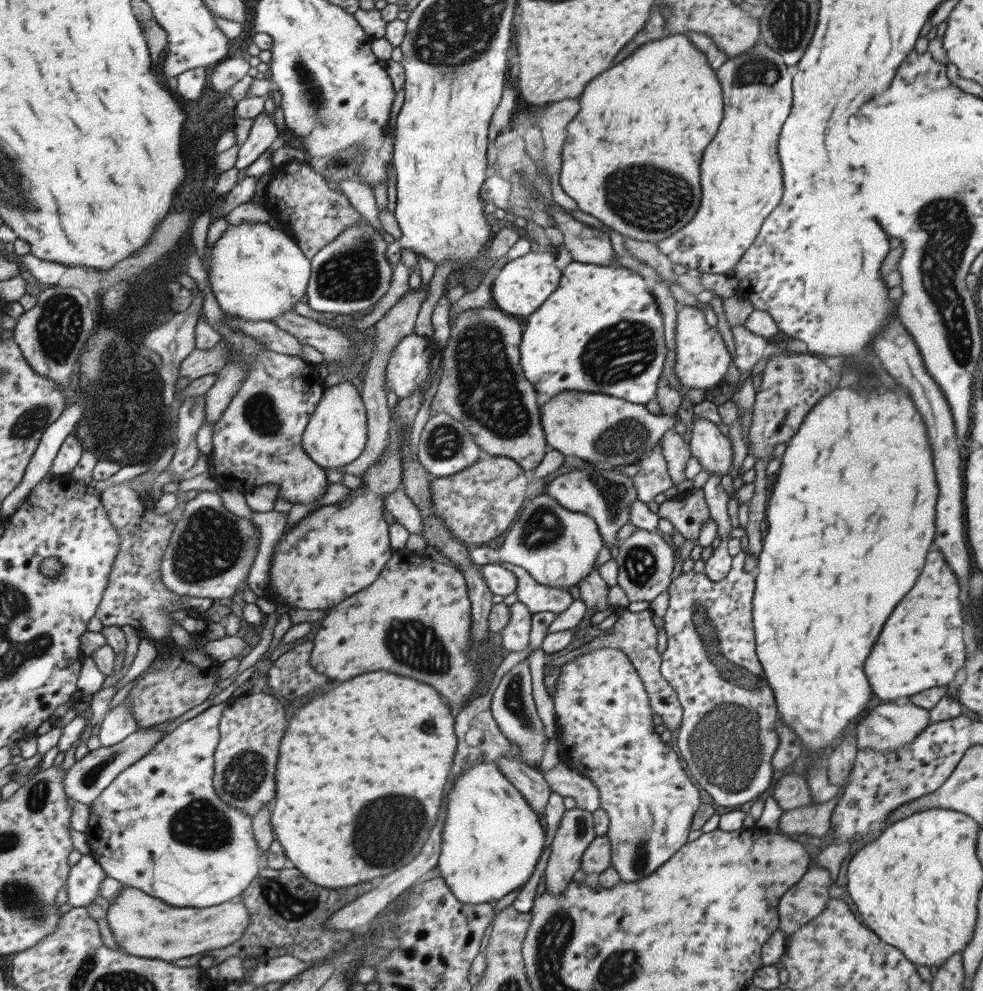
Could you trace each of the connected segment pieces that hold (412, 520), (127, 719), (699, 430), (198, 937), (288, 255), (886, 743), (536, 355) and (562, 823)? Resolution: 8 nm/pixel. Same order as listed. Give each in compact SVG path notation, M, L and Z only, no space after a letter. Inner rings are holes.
M401 488L387 493L384 496L383 504L385 510L393 516L394 522L401 524L407 530L408 534L419 534L423 536L423 525L418 508L404 494Z
M124 700L105 714L97 734L101 747L113 746L138 730L128 704Z
M691 419L691 440L688 443L690 456L710 475L716 474L721 477L723 474L733 474L732 449L728 438L709 420Z
M123 887L115 898L111 899L105 921L113 935L113 941L125 953L137 958L151 958L151 960L157 958L157 960L170 963L173 960L193 956L193 954L207 954L214 948L223 948L239 940L243 936L244 929L249 926L249 913L238 899L206 908L175 907L147 896L136 888Z
M274 223L229 225L210 248L209 287L223 314L232 317L272 322L273 317L305 299L309 275L310 259Z
M889 701L871 708L863 718L859 717L856 721L856 748L876 750L881 754L889 751L898 752L930 723L927 711L913 703L897 706Z
M572 260L560 270L555 290L527 316L518 351L523 374L536 392L548 397L563 391L605 393L633 404L645 405L655 397L663 368L666 353L663 321L653 293L635 270Z
M577 807L569 810L565 809L557 824L553 839L548 845L549 856L544 869L545 889L553 894L560 893L566 889L566 886L572 881L573 872L580 868L580 856L583 854L583 850L587 848L588 842L591 842L595 837L590 812Z

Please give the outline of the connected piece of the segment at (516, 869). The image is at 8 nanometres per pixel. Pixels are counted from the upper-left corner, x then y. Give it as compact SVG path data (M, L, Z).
M494 761L478 762L462 770L448 790L446 800L436 875L444 880L461 904L493 906L504 894L529 880L545 844L540 820L519 791L501 774Z

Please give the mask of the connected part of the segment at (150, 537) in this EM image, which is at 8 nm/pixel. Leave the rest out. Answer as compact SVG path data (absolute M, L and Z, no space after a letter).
M113 485L100 494L100 502L106 510L106 517L118 534L119 550L114 562L111 563L105 592L99 601L95 616L102 626L120 627L127 624L145 632L151 640L165 638L168 636L169 624L178 624L167 615L167 612L180 609L175 603L180 595L164 588L159 572L161 558L175 523L171 521L169 513L153 513L153 502L137 497L138 494L127 486Z

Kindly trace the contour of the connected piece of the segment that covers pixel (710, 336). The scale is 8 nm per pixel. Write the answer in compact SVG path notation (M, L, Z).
M675 306L676 318L674 328L675 364L673 372L680 384L687 388L701 388L713 390L715 386L723 383L723 374L729 366L731 356L715 327L705 323L703 311L695 306Z

